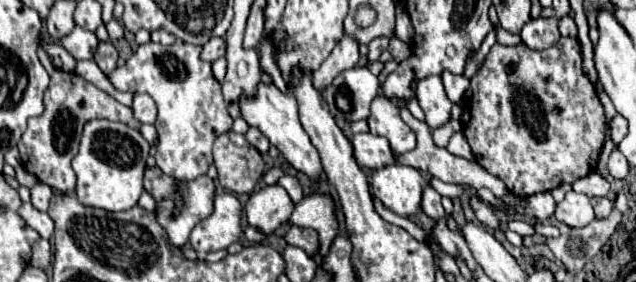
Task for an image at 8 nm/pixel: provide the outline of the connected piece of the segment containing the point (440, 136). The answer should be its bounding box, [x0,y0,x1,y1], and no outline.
[433,119,461,147]

